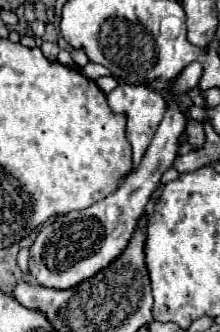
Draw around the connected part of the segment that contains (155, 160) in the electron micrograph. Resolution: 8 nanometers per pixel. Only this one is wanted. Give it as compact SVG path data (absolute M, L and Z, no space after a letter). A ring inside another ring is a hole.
M169 103L167 113L159 123L159 129L155 131L155 137L149 149L145 151L139 169L129 173L115 193L93 203L87 209L61 215L51 225L45 225L39 231L31 247L29 273L41 287L71 289L79 285L83 279L89 279L97 271L105 269L113 259L117 259L117 255L121 255L137 227L137 219L143 213L151 193L159 187L161 175L173 165L177 157L179 137L185 131L185 123L187 117L179 103Z

